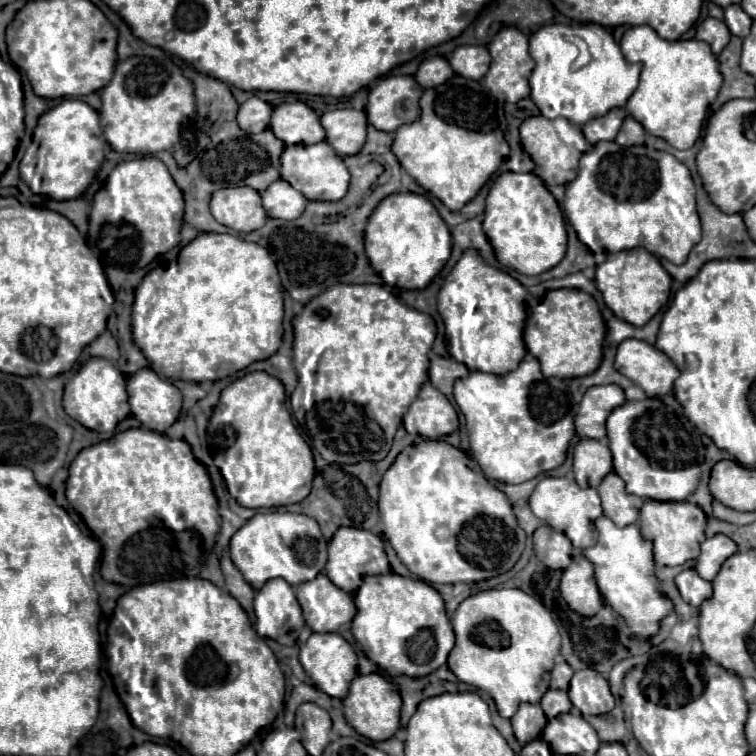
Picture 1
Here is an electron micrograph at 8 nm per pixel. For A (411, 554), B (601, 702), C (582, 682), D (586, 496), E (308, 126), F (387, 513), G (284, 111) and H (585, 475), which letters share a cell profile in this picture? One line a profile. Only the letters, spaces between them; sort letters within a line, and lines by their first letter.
A F
B C
D
E G
H

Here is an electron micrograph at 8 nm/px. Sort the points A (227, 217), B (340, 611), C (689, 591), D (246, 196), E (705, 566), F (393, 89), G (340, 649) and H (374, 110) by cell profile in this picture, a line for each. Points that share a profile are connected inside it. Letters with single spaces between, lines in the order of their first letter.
A D
B
C
E
F H
G

